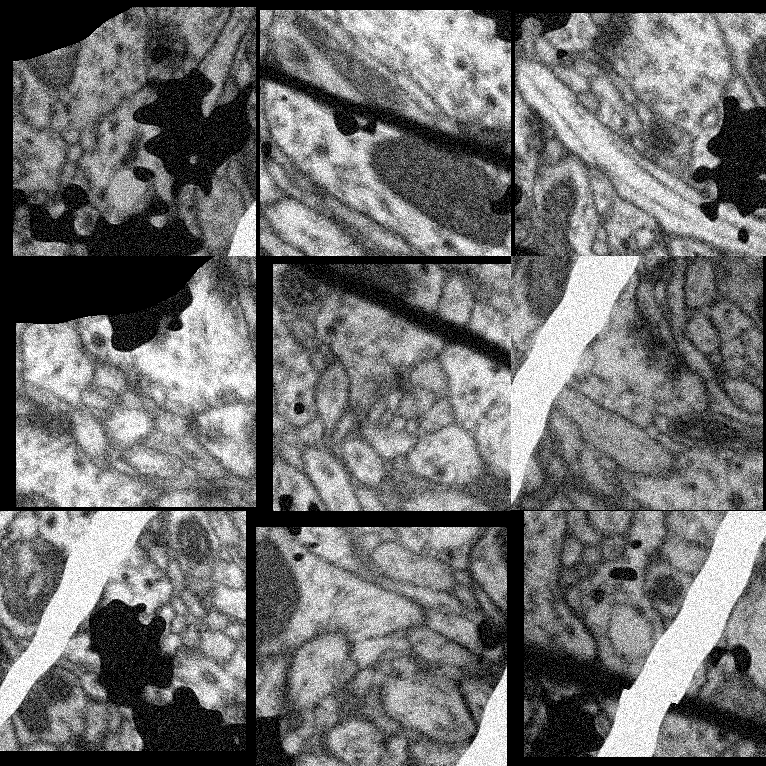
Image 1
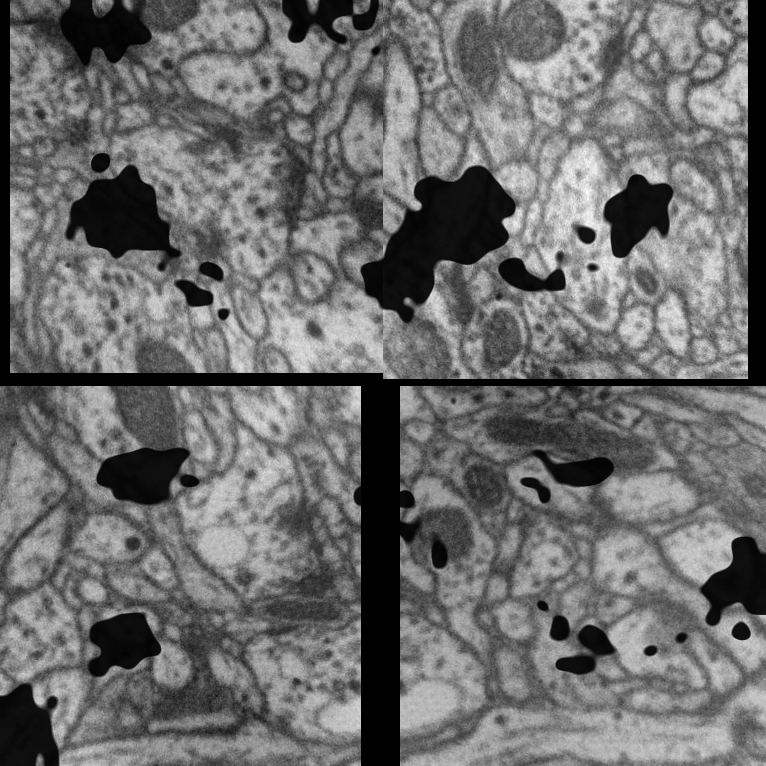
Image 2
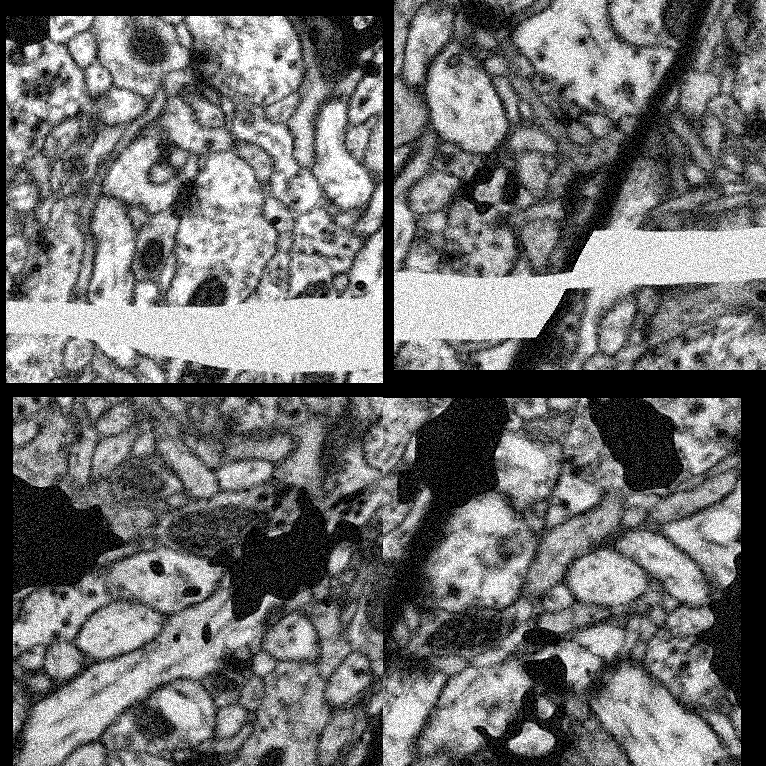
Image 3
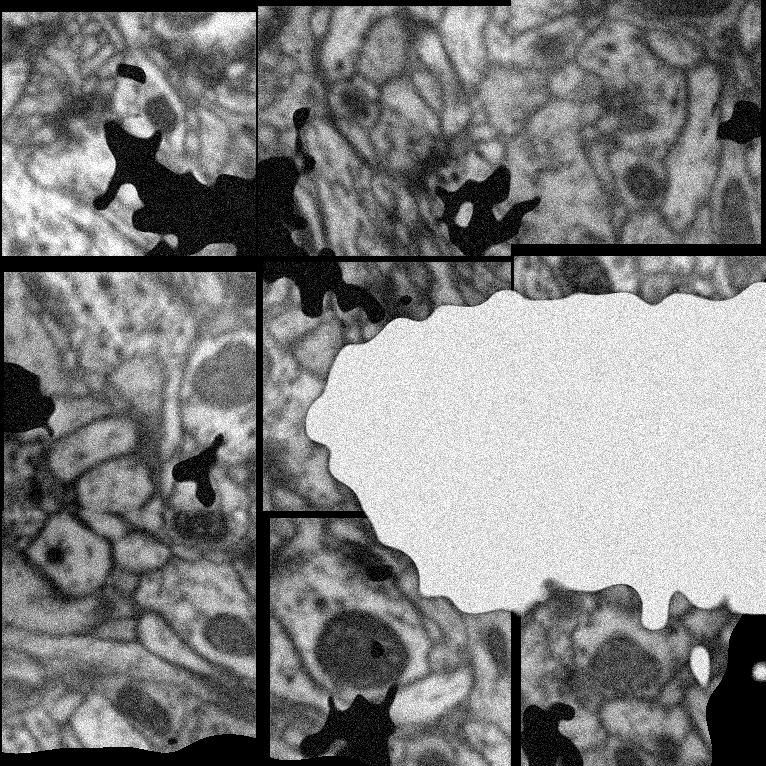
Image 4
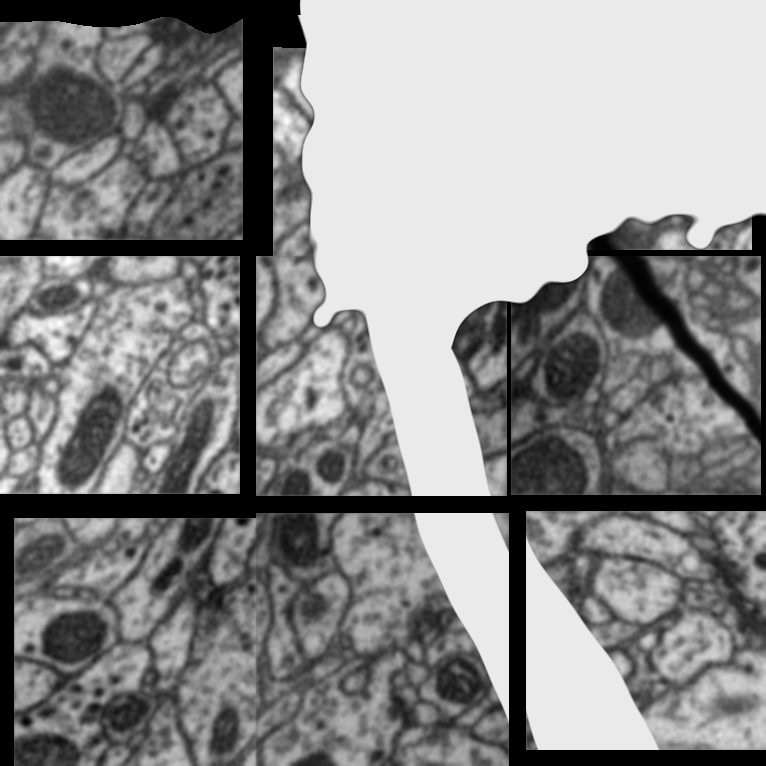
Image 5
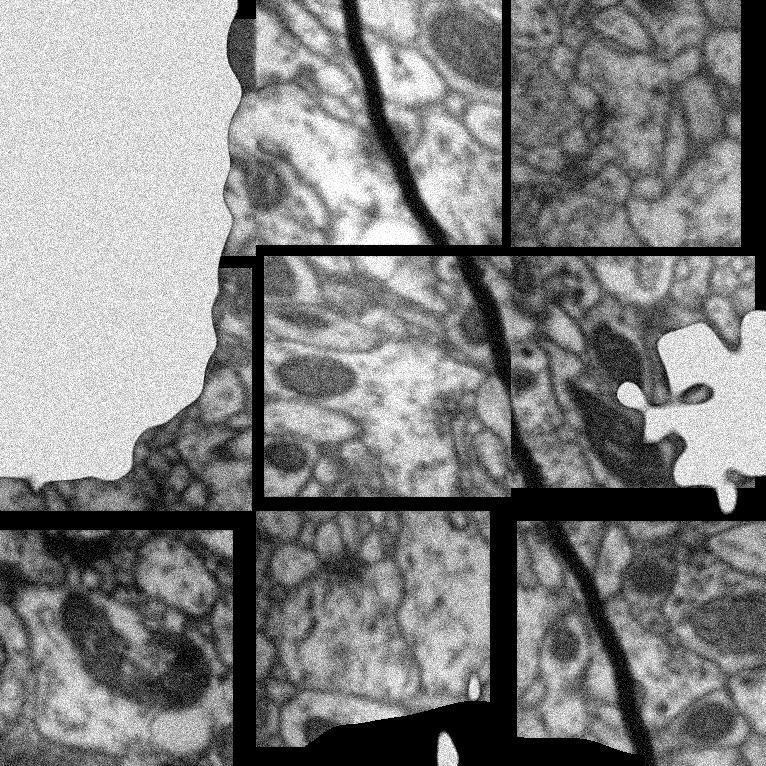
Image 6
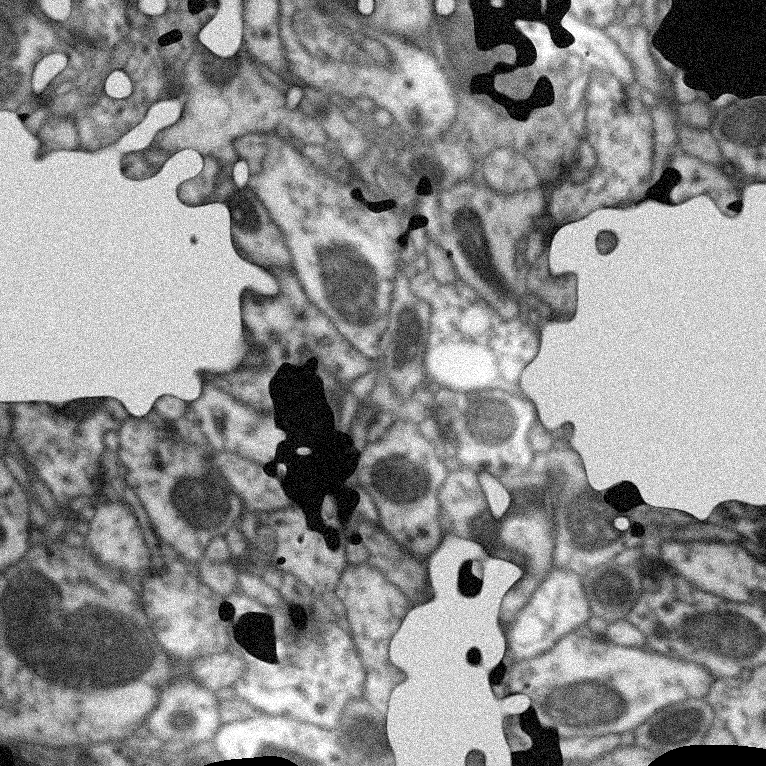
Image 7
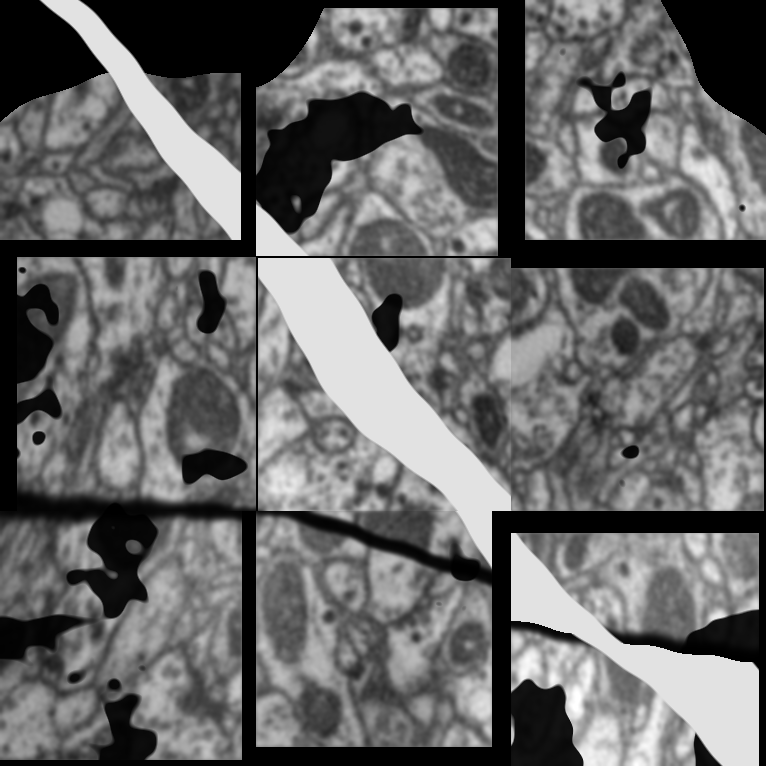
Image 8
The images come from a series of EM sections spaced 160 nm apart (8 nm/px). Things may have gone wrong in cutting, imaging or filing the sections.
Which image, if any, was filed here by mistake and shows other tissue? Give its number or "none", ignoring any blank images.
none

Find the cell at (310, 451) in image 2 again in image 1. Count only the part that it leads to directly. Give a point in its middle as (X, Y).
(700, 331)

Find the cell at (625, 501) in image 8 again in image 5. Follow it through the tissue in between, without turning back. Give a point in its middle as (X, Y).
(296, 246)

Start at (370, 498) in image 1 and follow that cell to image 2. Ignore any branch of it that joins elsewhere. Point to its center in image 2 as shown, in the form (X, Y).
(511, 675)

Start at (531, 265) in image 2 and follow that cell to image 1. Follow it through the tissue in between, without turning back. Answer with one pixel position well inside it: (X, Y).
(672, 149)

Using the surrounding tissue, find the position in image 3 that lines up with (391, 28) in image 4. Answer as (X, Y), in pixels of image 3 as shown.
(409, 73)

